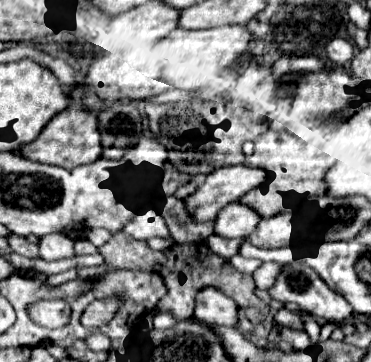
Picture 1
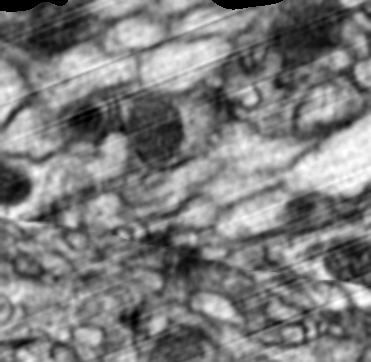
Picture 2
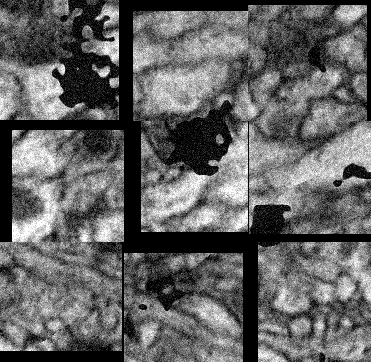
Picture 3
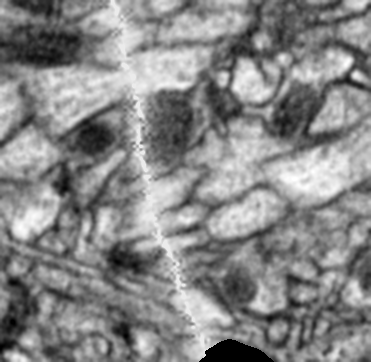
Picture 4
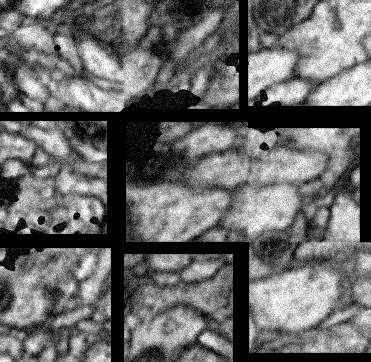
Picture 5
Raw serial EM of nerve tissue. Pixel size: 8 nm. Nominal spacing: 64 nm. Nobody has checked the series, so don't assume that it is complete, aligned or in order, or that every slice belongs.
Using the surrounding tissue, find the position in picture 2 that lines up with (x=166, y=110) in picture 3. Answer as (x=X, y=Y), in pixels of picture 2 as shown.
(x=154, y=91)

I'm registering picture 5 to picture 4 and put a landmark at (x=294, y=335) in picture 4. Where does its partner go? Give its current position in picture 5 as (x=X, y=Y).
(x=50, y=346)

